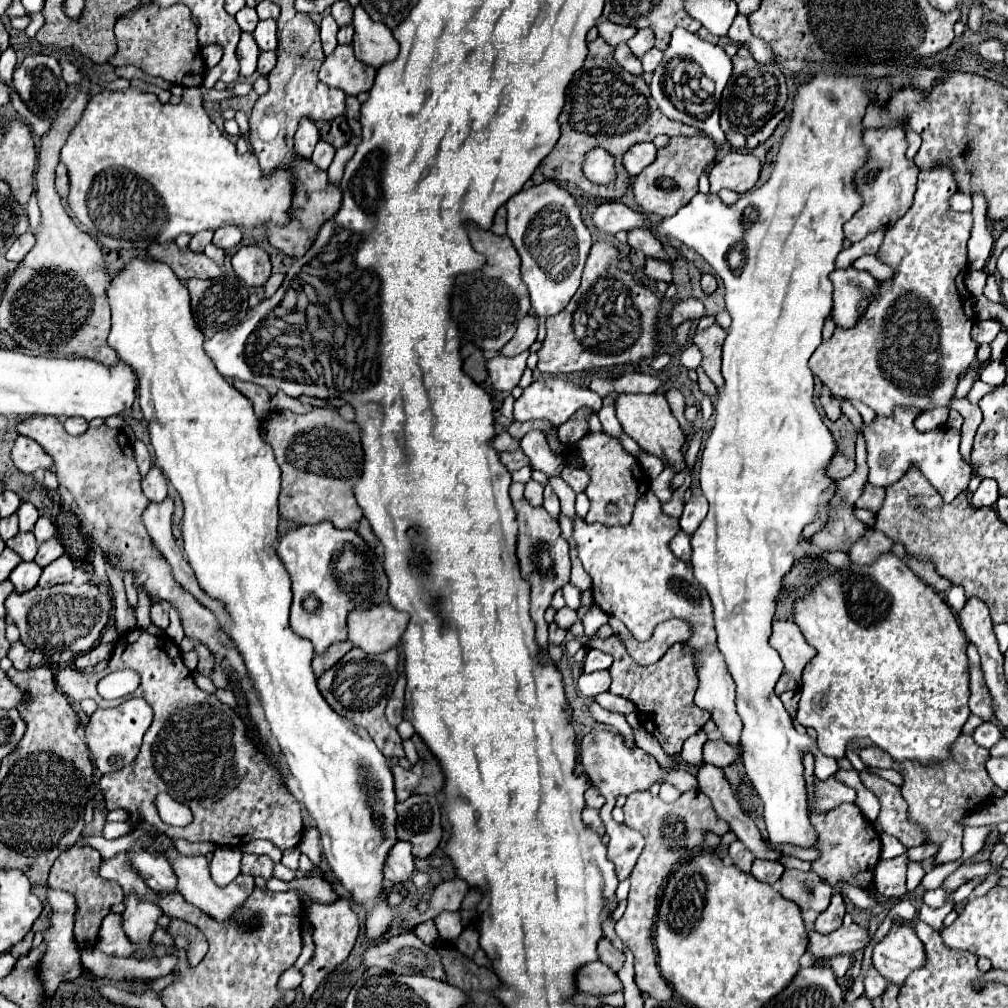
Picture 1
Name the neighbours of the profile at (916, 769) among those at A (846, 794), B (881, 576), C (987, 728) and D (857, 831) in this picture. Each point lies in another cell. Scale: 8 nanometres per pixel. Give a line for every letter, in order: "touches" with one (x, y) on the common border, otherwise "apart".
A: apart
B: touches (917, 760)
C: touches (978, 744)
D: apart

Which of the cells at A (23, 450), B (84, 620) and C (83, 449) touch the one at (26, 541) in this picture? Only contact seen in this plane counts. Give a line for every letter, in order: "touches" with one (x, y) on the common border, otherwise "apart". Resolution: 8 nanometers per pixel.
A: apart
B: apart
C: apart

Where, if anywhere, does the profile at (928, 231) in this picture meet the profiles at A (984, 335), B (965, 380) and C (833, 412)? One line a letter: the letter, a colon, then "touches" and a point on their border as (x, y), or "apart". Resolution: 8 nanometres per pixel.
A: touches (971, 334)
B: touches (959, 376)
C: touches (831, 394)

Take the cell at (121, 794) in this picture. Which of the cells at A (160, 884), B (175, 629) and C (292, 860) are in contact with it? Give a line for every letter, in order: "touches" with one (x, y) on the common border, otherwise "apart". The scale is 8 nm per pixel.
A: apart
B: touches (171, 639)
C: touches (289, 848)

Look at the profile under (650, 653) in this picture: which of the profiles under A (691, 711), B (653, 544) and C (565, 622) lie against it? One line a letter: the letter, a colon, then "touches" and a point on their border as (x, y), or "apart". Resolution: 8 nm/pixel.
A: touches (634, 659)
B: touches (654, 627)
C: apart

